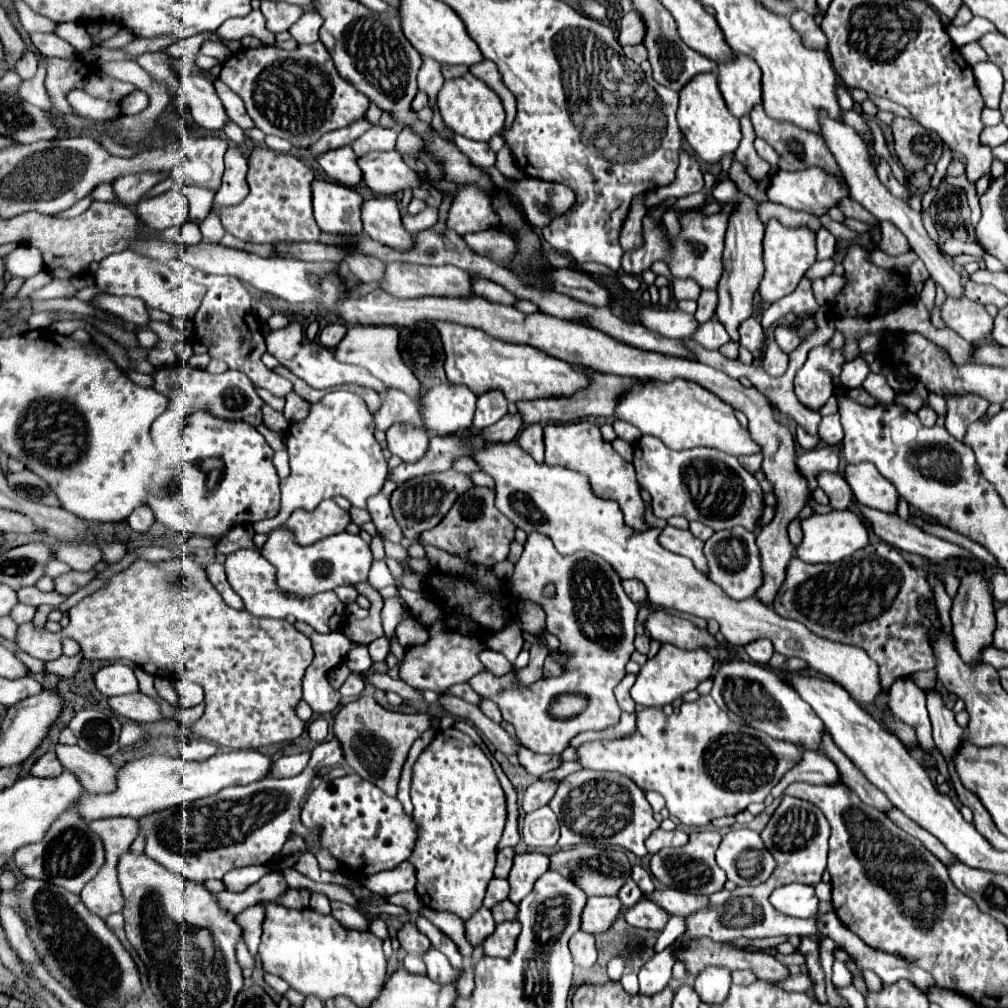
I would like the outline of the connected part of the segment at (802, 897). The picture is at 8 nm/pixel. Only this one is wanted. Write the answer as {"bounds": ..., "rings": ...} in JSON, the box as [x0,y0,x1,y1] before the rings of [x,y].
{"bounds":[769,883,819,919],"rings":[[[801,883],[781,885],[771,893],[769,901],[777,911],[801,919],[815,917],[819,911],[819,899],[811,885],[801,885]]]}

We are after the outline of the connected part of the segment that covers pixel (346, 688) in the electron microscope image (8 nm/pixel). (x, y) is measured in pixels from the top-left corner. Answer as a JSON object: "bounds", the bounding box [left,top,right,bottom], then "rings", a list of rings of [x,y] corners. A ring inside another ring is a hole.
{"bounds":[339,675,365,697],"rings":[[[349,675],[347,681],[345,681],[345,685],[339,689],[339,693],[341,693],[343,697],[357,697],[357,695],[361,695],[363,687],[365,687],[365,685],[363,685],[363,679],[361,679],[361,677]]]}

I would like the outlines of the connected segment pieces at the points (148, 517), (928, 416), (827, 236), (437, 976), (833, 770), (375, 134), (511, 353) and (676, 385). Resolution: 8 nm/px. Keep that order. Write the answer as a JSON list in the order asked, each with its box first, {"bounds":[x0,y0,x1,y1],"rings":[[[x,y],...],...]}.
[{"bounds":[127,505,155,533],"rings":[[[147,505],[137,507],[137,509],[127,517],[127,523],[131,525],[131,529],[133,529],[133,531],[139,531],[139,533],[145,533],[145,531],[153,525],[153,521],[155,521],[155,517],[153,517],[153,513],[151,513],[151,509],[149,509]]]},{"bounds":[917,405,937,427],"rings":[[[929,405],[921,407],[921,409],[917,411],[917,415],[919,415],[919,419],[921,419],[921,423],[923,423],[925,427],[933,427],[933,425],[937,423],[937,413],[935,413]]]},{"bounds":[816,227,836,261],"rings":[[[824,227],[816,234],[817,261],[830,259],[835,254],[836,238]]]},{"bounds":[423,949,461,985],"rings":[[[429,949],[423,961],[427,965],[427,977],[439,985],[453,985],[461,977],[461,971],[453,969],[447,957],[437,949]]]},{"bounds":[773,753,843,797],"rings":[[[803,753],[801,765],[795,765],[785,777],[773,787],[773,797],[781,797],[783,789],[793,781],[805,781],[811,785],[837,785],[843,783],[837,765],[821,753]]]},{"bounds":[351,125,397,157],"rings":[[[375,125],[367,133],[363,133],[351,147],[359,157],[363,157],[373,151],[393,151],[395,143],[397,143],[395,129],[383,129],[379,125]]]},{"bounds":[435,323,591,401],"rings":[[[435,323],[445,345],[445,373],[451,383],[465,383],[477,395],[485,389],[499,387],[503,389],[509,401],[521,399],[553,399],[553,397],[571,397],[573,393],[587,389],[591,385],[591,375],[573,369],[561,359],[549,357],[547,353],[533,349],[529,345],[509,345],[481,329],[463,327],[457,323]]]},{"bounds":[615,379,761,457],"rings":[[[675,379],[673,383],[647,381],[645,385],[637,385],[637,389],[631,389],[621,399],[615,413],[619,419],[635,425],[641,433],[659,437],[665,445],[669,445],[669,449],[713,447],[735,457],[761,453],[761,447],[737,421],[735,409],[693,381]]]}]

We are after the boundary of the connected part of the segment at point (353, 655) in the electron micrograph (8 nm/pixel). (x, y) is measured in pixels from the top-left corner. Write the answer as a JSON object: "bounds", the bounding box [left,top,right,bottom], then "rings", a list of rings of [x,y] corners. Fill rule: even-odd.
{"bounds":[345,647,371,673],"rings":[[[355,647],[355,649],[351,649],[347,659],[345,659],[345,665],[351,671],[359,671],[359,673],[369,671],[371,669],[371,659],[369,659],[369,653],[367,653],[367,647]]]}

